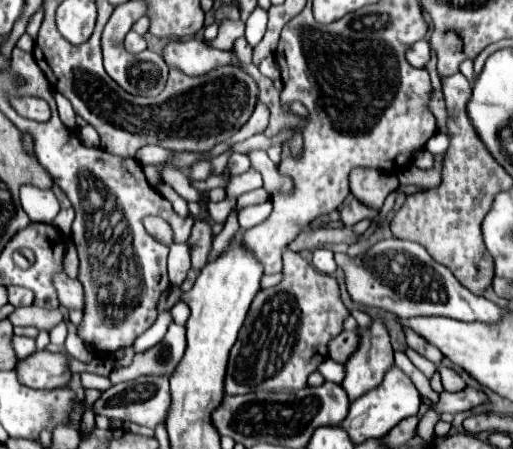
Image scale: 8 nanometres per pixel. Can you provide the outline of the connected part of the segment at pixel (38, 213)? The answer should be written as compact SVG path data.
M21 187L23 197L23 209L31 217L31 221L41 223L53 223L53 219L59 213L59 203L53 195L53 191L43 191L37 187Z

